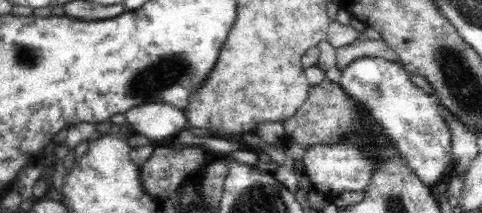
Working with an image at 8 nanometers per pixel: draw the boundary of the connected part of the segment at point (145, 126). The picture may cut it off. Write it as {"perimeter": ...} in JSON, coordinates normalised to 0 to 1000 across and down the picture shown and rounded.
{"perimeter":[[[305,484],[276,498],[261,521],[261,549],[280,624],[311,657],[344,662],[388,606],[384,535],[351,484]]]}

